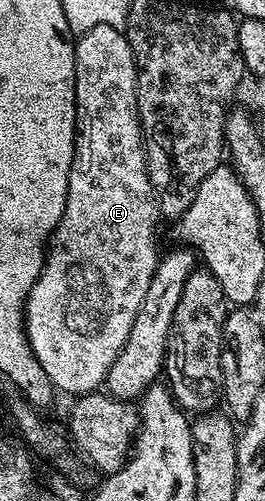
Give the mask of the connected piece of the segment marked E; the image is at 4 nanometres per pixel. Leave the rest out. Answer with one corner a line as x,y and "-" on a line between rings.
105,24
94,26
94,30
79,33
76,40
76,149
70,166
66,210
58,226
52,231
52,238
46,245
42,274
38,274
38,282
34,282
28,295
28,303
24,306
24,325
28,331
28,341
34,350
34,358
38,358
42,370
46,370
52,387
61,393
69,392
69,397
75,398
86,392
97,391
107,381
110,366
114,366
114,362
122,354
126,338
130,338
130,329
134,327
134,318
138,318
138,306
142,306
146,289
150,286
150,278
154,278
158,259
156,220
158,221
158,205
148,177
148,159
144,156
144,131
140,129
140,115
136,105
136,59
130,50
128,37
121,29

